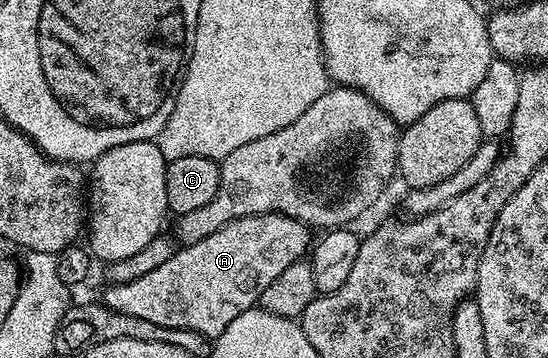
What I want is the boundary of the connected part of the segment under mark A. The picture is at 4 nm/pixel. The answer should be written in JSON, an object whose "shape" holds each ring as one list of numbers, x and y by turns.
{"shape":[[276,212,237,218,221,226,217,234,209,234,209,238,201,238,201,242,180,247,173,258,169,258,169,262,145,274,145,278,136,278,134,282,124,284,107,284,101,300,108,308,123,314,133,314,135,318,145,318,148,322,157,322,157,326,193,330,202,336,214,338,221,335,225,326,229,326,229,322,237,318,237,314,245,314,245,310,256,307,265,286,269,286,269,282,273,282,277,274,293,266,293,262,304,259,312,244,312,229,297,218,289,218]]}

